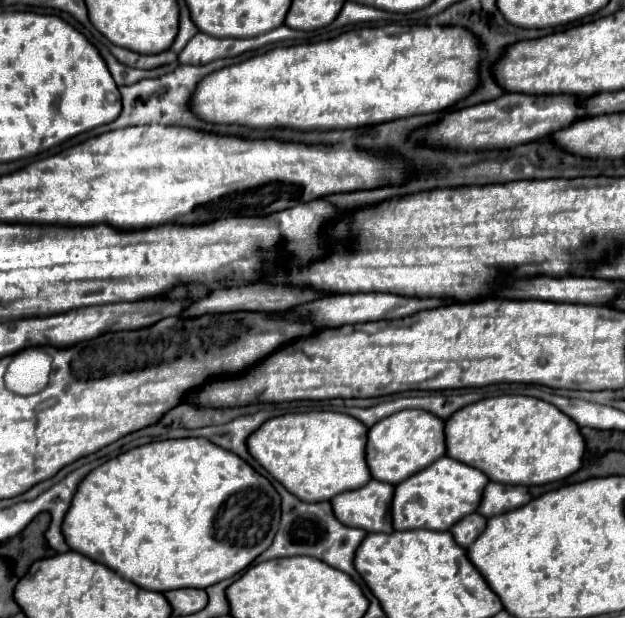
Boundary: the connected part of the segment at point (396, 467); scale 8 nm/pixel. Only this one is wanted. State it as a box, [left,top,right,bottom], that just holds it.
[366,410,446,486]

